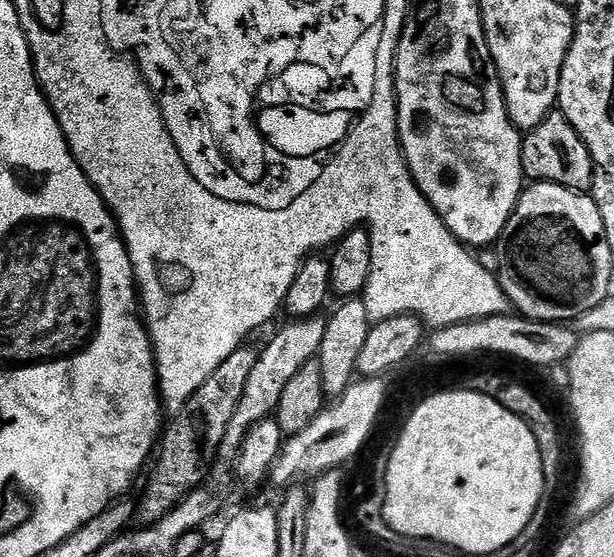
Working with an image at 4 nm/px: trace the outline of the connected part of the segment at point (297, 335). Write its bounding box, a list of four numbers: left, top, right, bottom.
[221,316,326,459]

